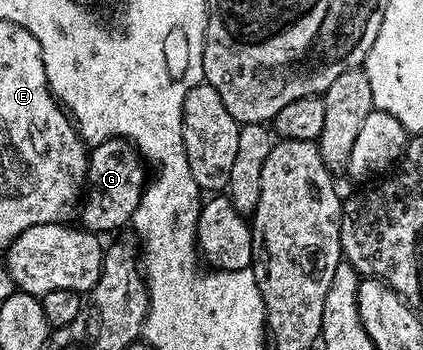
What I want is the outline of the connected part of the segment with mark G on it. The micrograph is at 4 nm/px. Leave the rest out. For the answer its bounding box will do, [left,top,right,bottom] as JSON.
[80,139,148,235]

